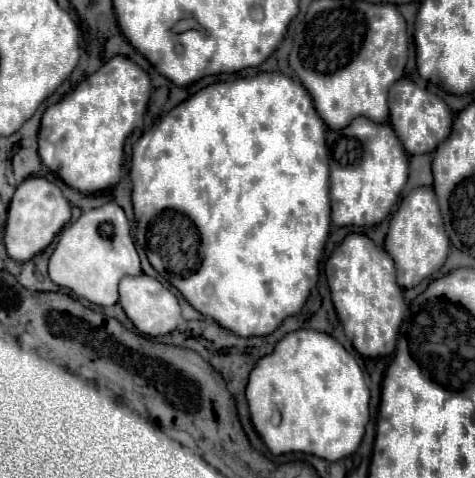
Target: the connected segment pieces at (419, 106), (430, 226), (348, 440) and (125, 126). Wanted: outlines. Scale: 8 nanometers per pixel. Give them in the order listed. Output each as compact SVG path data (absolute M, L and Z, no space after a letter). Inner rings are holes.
M403 78L389 90L389 120L407 154L427 154L433 152L437 144L449 136L453 114L441 98L429 90L419 88L413 80Z
M415 188L403 198L397 212L391 216L389 232L385 236L385 250L395 262L397 284L401 288L417 286L443 266L449 254L449 238L445 236L443 218L433 188Z
M305 328L285 334L275 350L255 364L247 402L251 422L271 454L305 452L337 462L357 450L369 420L369 388L355 358L333 336ZM275 410L283 416L279 426L271 424Z
M113 56L95 74L79 82L63 100L45 110L39 128L41 162L59 174L67 186L83 194L113 188L121 178L123 144L143 124L149 94L151 82L147 72L125 56Z

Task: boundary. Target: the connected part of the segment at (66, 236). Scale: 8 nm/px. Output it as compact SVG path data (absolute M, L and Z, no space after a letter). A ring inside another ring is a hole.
M107 202L99 208L87 210L73 224L67 224L49 260L49 276L55 284L69 288L73 294L97 304L113 306L119 300L117 284L123 276L139 276L139 254L135 250L129 222L123 208L115 202Z

